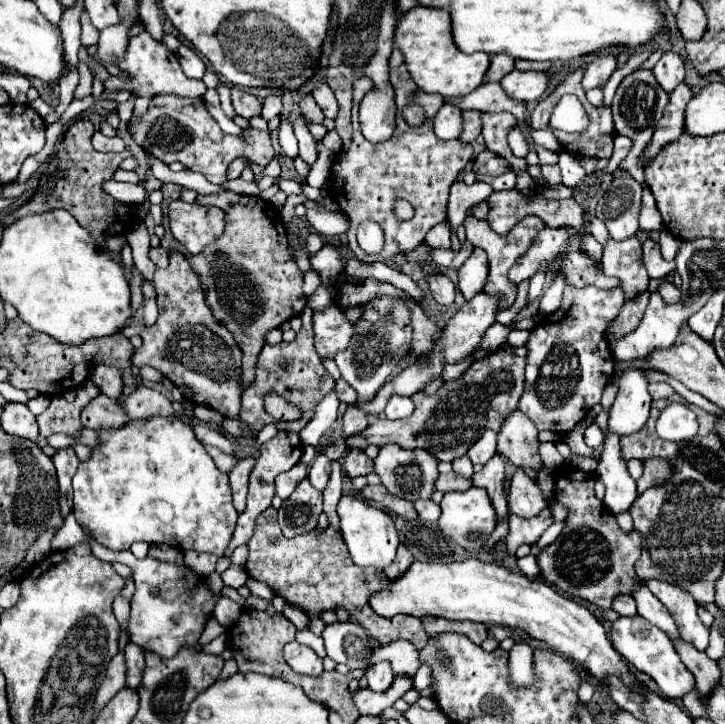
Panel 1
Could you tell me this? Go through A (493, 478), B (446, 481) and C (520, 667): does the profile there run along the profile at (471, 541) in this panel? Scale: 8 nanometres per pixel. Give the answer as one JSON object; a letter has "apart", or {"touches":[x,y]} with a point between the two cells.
{"A":{"touches":[490,500]},"B":{"touches":[458,491]},"C":"apart"}

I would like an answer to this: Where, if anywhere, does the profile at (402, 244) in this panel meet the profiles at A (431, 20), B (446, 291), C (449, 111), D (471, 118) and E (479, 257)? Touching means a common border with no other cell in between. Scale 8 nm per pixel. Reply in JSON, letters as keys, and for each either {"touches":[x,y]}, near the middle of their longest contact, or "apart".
{"A":{"touches":[421,88]},"B":"apart","C":{"touches":[433,128]},"D":{"touches":[464,141]},"E":"apart"}

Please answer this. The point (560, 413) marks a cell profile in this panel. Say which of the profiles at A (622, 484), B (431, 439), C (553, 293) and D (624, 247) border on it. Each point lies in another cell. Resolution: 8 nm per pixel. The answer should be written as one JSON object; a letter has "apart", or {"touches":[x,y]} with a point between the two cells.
{"A":"apart","B":{"touches":[523,383]},"C":{"touches":[560,303]},"D":{"touches":[621,293]}}

